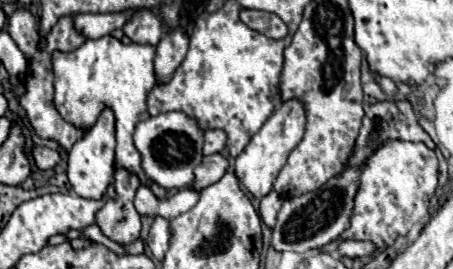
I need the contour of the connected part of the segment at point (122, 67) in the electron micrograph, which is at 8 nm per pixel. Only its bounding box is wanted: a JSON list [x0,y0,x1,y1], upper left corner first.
[54,36,156,184]

